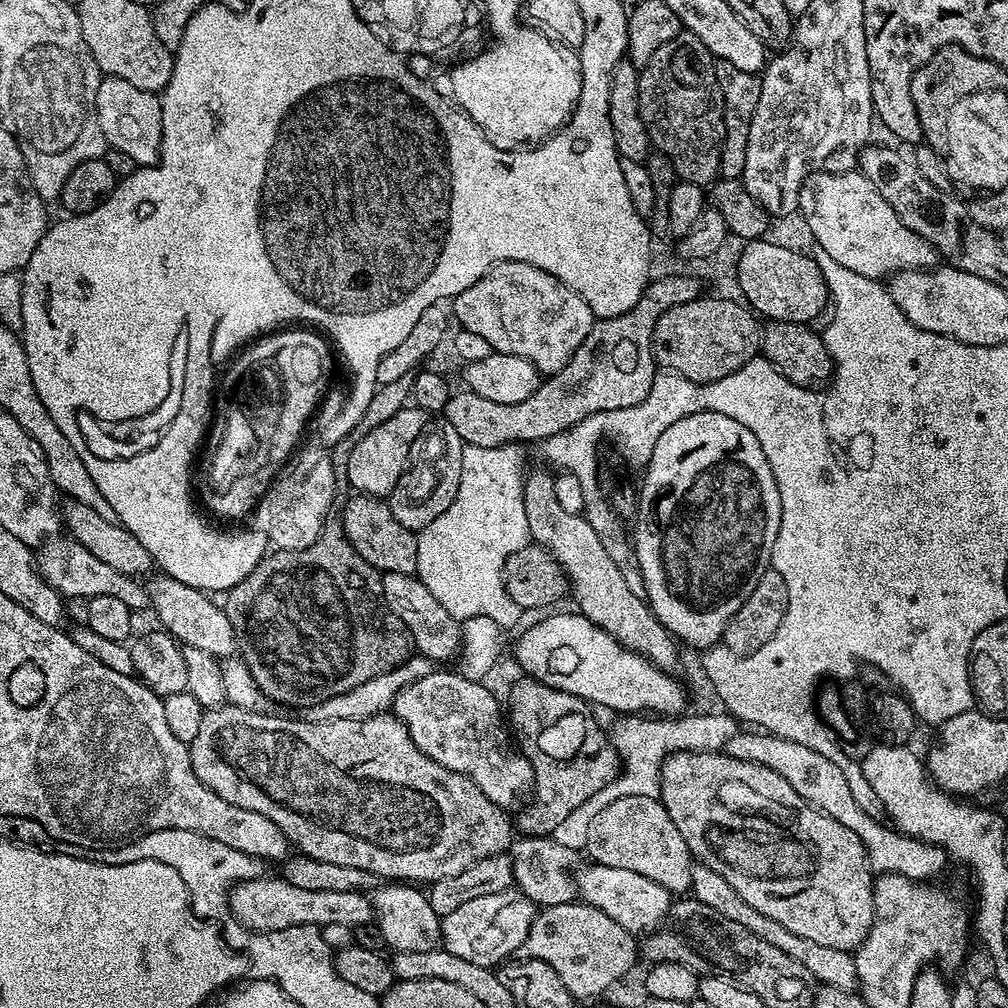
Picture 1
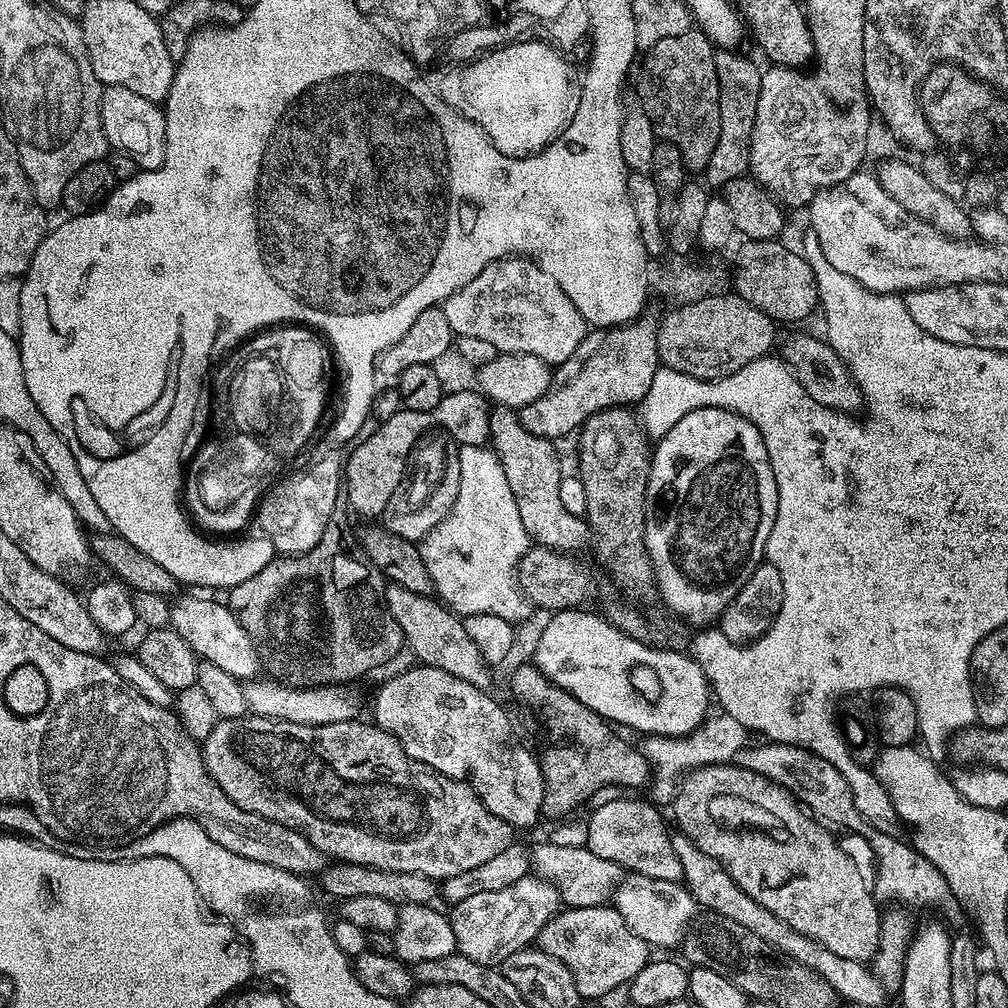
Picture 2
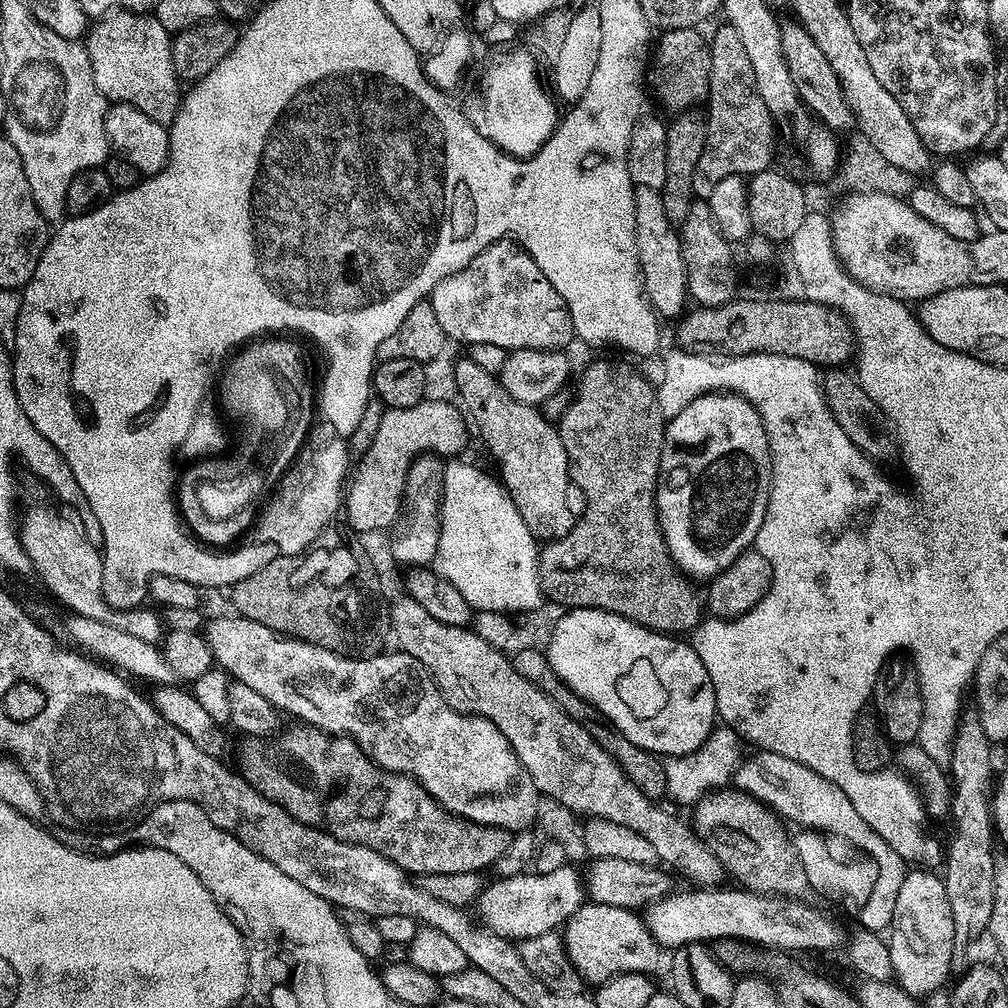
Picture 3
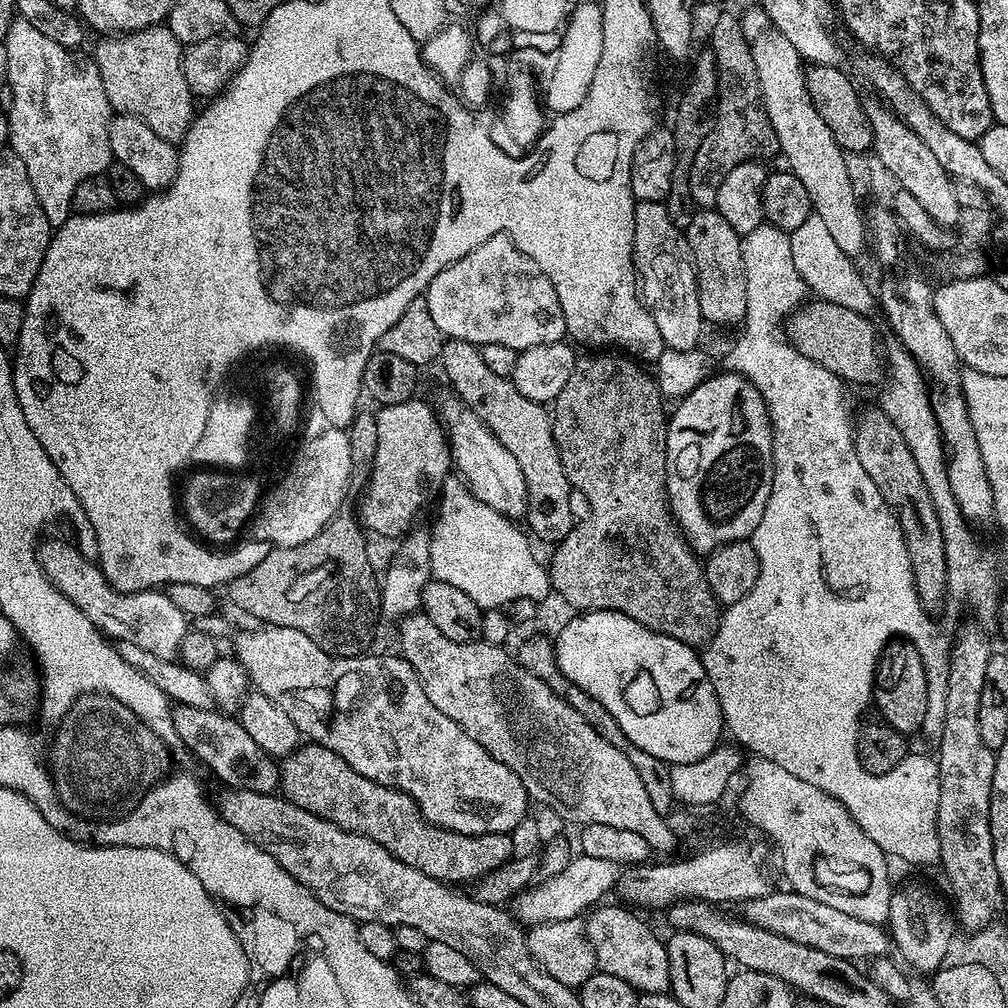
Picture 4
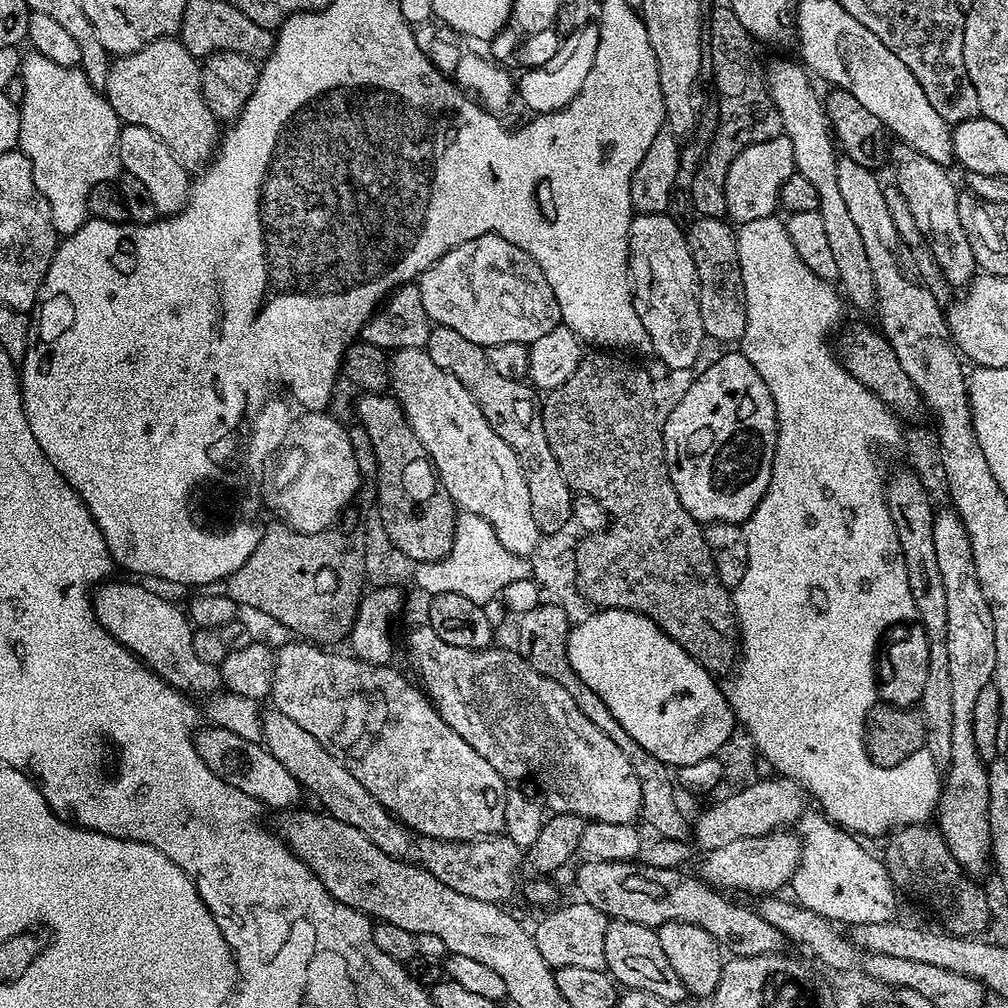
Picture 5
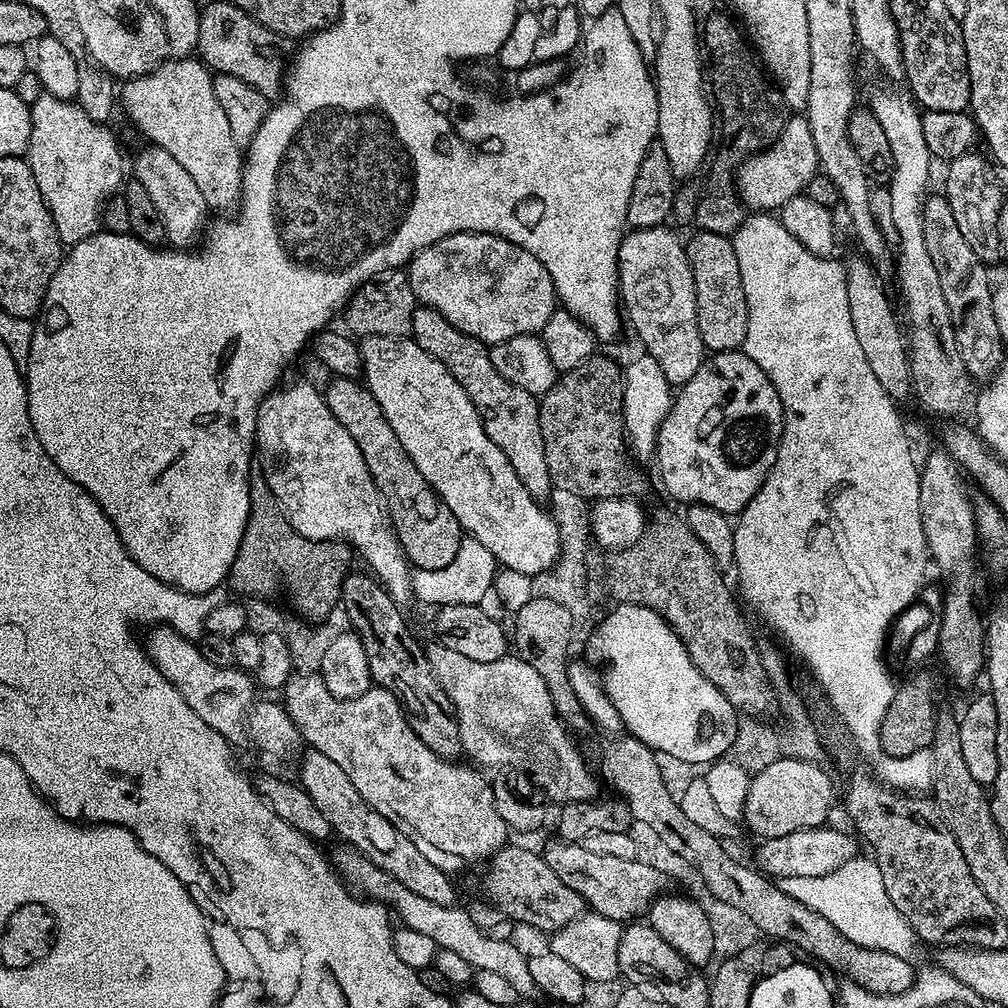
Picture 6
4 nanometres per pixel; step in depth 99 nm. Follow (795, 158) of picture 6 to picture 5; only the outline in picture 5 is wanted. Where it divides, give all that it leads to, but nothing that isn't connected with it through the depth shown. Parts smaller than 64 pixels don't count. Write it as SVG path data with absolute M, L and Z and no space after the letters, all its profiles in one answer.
M781 134L766 142L746 146L746 150L742 150L738 158L730 162L730 170L726 170L724 193L727 219L733 225L739 226L773 215L780 203L780 191L786 178L790 178L795 172L794 146L788 136Z

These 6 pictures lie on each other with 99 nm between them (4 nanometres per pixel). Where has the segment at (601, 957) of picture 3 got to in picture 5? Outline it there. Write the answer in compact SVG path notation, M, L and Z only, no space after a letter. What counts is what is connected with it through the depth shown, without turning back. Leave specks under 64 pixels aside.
M625 920L611 921L606 930L606 962L612 979L625 989L637 988L650 994L658 994L658 998L673 1006L680 1006L683 1000L689 999L686 986L682 986L682 978L678 978L674 966L670 966L670 958L666 958L658 943L655 928L638 926Z

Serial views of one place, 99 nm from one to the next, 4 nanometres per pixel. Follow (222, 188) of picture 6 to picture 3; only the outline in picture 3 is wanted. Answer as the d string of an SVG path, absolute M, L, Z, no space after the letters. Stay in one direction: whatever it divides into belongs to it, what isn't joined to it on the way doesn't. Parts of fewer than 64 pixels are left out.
M127 10L113 11L91 25L86 36L86 47L94 74L94 86L98 86L105 100L129 104L142 110L142 114L154 118L154 122L165 126L171 125L177 110L180 109L182 81L174 70L172 36L164 29L162 22L156 20L155 15Z

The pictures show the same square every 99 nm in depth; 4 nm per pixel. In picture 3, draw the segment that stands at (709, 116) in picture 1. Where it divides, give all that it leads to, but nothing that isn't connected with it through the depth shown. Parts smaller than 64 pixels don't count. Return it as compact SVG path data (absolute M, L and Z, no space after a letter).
M676 28L664 32L657 39L653 56L649 63L648 84L652 93L656 94L659 102L666 108L690 110L692 106L707 99L710 78L709 41L696 28Z

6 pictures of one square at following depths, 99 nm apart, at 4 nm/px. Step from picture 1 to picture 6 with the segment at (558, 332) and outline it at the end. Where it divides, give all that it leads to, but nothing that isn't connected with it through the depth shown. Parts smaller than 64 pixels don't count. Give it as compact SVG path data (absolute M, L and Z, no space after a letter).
M455 232L443 236L436 244L426 246L406 265L410 290L423 307L438 310L450 326L478 338L486 345L518 338L518 334L543 333L546 322L558 311L556 287L546 274L546 266L522 246L489 232Z

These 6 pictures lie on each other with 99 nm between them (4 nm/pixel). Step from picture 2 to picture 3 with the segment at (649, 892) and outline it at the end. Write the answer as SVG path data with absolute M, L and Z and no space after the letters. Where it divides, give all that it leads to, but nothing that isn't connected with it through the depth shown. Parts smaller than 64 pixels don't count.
M721 887L705 888L703 890L692 890L696 892L673 891L649 904L643 913L642 919L648 925L650 934L665 949L675 950L690 944L701 942L715 942L726 938L738 938L749 940L752 944L758 944L761 948L771 948L789 954L800 954L796 952L814 952L820 950L828 952L840 940L840 932L835 924L822 913L806 904L798 904L794 900L783 900L780 894L761 894L747 890L736 890L740 892L722 892Z

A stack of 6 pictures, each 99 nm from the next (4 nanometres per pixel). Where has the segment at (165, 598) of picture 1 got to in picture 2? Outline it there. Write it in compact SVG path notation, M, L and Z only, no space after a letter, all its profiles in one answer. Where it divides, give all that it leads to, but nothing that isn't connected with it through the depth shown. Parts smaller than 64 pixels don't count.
M188 596L185 600L177 599L172 604L171 627L176 633L196 652L201 661L226 670L226 674L235 676L241 682L247 682L259 677L260 656L255 639L238 622L238 618L232 613L227 603L216 600L203 600L200 596Z

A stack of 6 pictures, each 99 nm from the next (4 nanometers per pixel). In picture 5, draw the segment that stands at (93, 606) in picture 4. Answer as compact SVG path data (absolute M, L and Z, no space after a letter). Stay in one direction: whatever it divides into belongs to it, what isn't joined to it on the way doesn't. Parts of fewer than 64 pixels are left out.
M105 582L95 589L94 592L94 607L96 610L96 621L99 622L108 632L116 639L117 642L123 644L125 648L131 650L134 655L140 657L157 676L161 676L171 688L175 688L177 692L181 694L192 694L188 692L204 692L203 694L212 694L221 687L220 683L220 669L217 665L207 664L202 662L202 658L198 658L198 654L194 654L194 642L192 641L192 633L194 631L193 625L189 621L189 617L186 615L183 607L179 608L176 604L171 604L168 600L163 600L156 592L151 592L148 588L143 588L143 583L132 582L136 584L112 584L113 582Z

